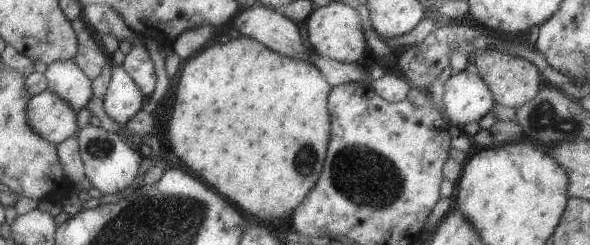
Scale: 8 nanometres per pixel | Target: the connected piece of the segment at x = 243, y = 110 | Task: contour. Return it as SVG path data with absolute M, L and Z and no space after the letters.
M248 37L226 44L214 41L183 62L181 69L168 126L175 156L242 212L262 222L291 218L323 169L331 133L328 95L333 86L312 63L282 56Z

